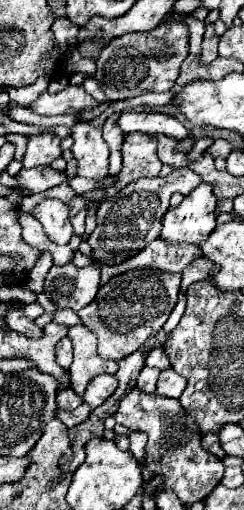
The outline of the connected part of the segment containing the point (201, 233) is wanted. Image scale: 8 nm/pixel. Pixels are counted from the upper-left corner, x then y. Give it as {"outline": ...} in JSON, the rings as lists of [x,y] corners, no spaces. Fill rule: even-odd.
{"outline":[[[200,183],[184,201],[162,219],[160,237],[170,243],[202,243],[216,227],[216,195]]]}

